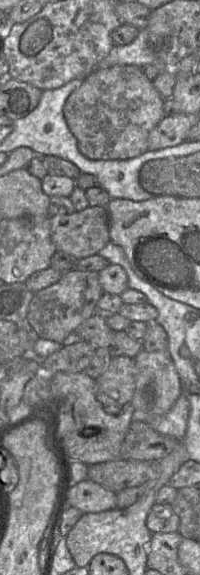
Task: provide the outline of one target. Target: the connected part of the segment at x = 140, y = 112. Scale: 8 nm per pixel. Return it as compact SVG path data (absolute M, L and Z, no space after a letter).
M115 65L96 68L67 98L63 114L66 123L77 140L79 151L92 160L125 160L135 158L148 150L151 131L165 117L165 99L136 65Z

